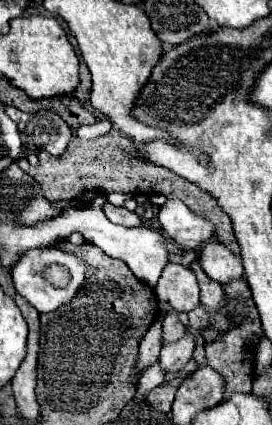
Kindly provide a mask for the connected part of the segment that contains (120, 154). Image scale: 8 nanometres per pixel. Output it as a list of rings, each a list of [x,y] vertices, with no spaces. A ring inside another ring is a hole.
[[[115,128],[109,134],[105,134],[97,140],[89,140],[89,142],[73,136],[65,154],[61,154],[57,158],[53,158],[47,152],[39,152],[39,166],[29,166],[25,160],[19,160],[19,164],[23,166],[23,170],[29,176],[33,176],[37,180],[37,184],[43,190],[43,196],[49,198],[51,202],[73,200],[87,190],[101,192],[101,194],[103,192],[105,194],[125,192],[125,194],[163,194],[167,198],[179,198],[191,208],[191,212],[197,212],[199,216],[207,216],[205,220],[213,220],[213,224],[215,224],[213,238],[217,238],[217,242],[225,244],[225,248],[229,248],[231,252],[239,252],[239,244],[235,242],[231,220],[219,208],[217,200],[213,200],[213,196],[203,192],[199,186],[177,176],[175,172],[137,156],[133,140],[129,140],[127,136],[123,136],[123,132],[119,132]],[[85,180],[101,180],[101,182],[85,182]]]

